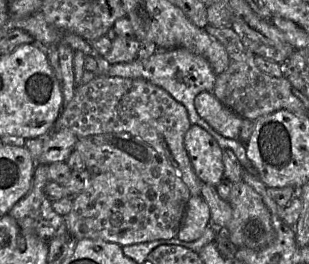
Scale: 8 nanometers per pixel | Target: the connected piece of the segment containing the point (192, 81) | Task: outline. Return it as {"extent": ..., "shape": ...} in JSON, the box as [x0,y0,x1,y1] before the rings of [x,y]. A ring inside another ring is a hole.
{"extent":[104,48,258,176],"shape":[[[184,48],[157,50],[152,56],[144,60],[135,58],[131,62],[108,64],[104,75],[109,77],[143,79],[164,89],[186,108],[191,125],[198,125],[206,130],[216,140],[222,150],[229,149],[235,154],[243,169],[246,169],[254,176],[258,176],[256,169],[246,156],[245,145],[237,139],[226,138],[216,132],[203,118],[199,116],[195,109],[195,97],[201,92],[212,93],[217,77],[209,62],[203,56]]]}

